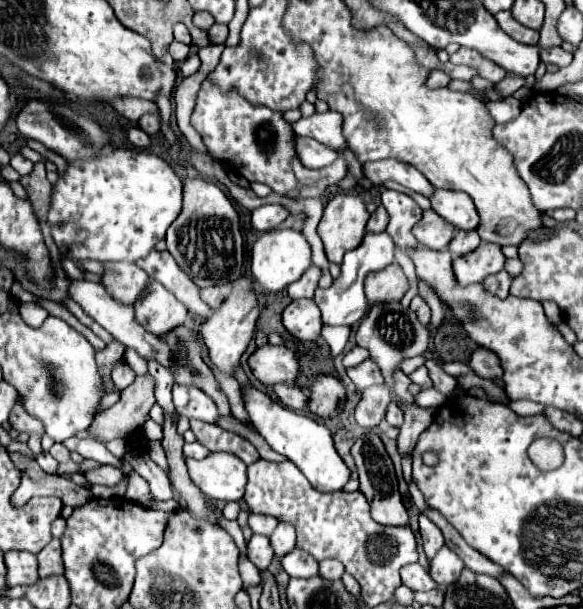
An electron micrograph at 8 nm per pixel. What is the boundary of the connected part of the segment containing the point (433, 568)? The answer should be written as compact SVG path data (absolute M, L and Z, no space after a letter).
M443 545L441 551L429 561L429 573L441 587L453 583L453 579L457 579L457 575L461 573L461 569L463 569L461 557L447 545Z

